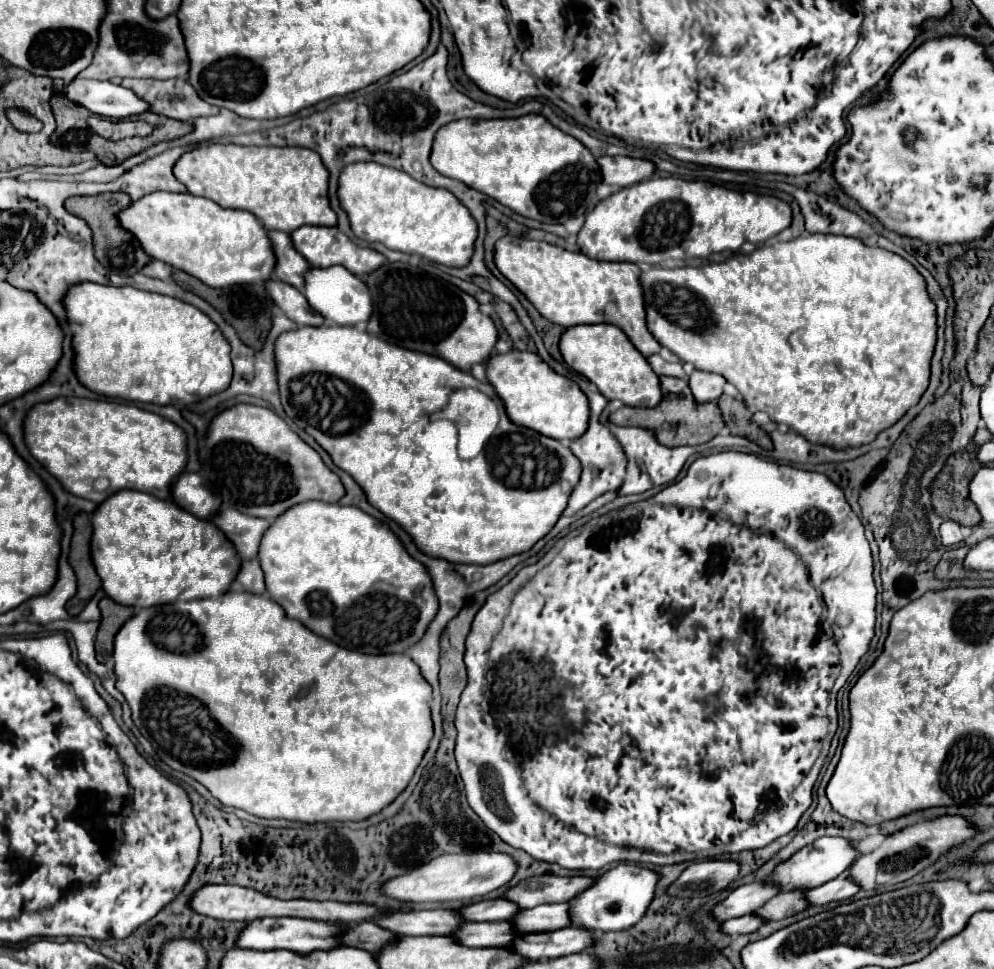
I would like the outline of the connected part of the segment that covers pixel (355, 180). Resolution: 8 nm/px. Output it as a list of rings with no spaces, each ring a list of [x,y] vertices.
[[[356,162],[342,170],[338,198],[348,212],[352,232],[360,240],[382,242],[390,250],[420,254],[422,258],[452,268],[470,264],[478,226],[468,208],[452,192],[416,182],[396,168],[376,162]]]

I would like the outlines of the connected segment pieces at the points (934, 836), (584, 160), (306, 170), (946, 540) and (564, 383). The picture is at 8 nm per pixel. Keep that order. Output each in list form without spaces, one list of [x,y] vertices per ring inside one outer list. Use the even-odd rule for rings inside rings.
[[[940,816],[928,822],[918,822],[914,826],[908,826],[900,832],[894,832],[888,836],[880,848],[876,848],[870,854],[858,856],[858,860],[850,866],[848,876],[858,880],[864,890],[874,890],[882,886],[900,884],[904,880],[910,880],[912,876],[920,874],[928,866],[936,864],[940,856],[944,856],[950,850],[956,850],[960,844],[966,844],[968,840],[978,834],[976,824],[966,820],[964,816]]]
[[[526,114],[520,118],[506,120],[450,122],[438,130],[430,162],[440,174],[460,180],[466,186],[492,196],[514,212],[546,224],[564,224],[570,218],[586,214],[590,202],[596,202],[594,190],[602,182],[600,164],[596,162],[592,152],[574,136],[564,134],[542,114]]]
[[[210,144],[186,152],[174,166],[174,176],[186,184],[190,194],[206,196],[222,208],[240,208],[252,212],[266,230],[294,232],[304,224],[336,226],[338,216],[328,200],[328,170],[316,152],[308,148],[266,148],[266,146],[236,146],[236,144]]]
[[[946,520],[940,526],[940,536],[942,536],[942,544],[944,546],[954,546],[962,540],[962,526],[954,520]]]
[[[520,350],[494,354],[486,362],[486,374],[514,424],[534,428],[536,432],[556,440],[576,440],[586,432],[590,422],[588,398],[574,380],[554,372],[538,354]]]

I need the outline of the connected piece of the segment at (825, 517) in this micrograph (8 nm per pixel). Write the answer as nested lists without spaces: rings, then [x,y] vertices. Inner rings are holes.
[[[728,450],[699,457],[690,464],[688,474],[682,480],[666,486],[656,496],[636,503],[635,506],[628,505],[618,512],[610,512],[592,522],[594,524],[572,530],[559,539],[537,563],[522,568],[506,586],[490,594],[472,622],[464,654],[468,684],[460,696],[460,704],[455,714],[458,736],[454,750],[470,808],[506,844],[526,850],[536,860],[558,864],[568,870],[600,870],[614,862],[664,866],[690,860],[696,854],[718,856],[764,848],[778,836],[790,832],[812,804],[813,786],[826,761],[830,740],[838,728],[838,691],[852,674],[860,658],[868,652],[874,638],[877,588],[872,576],[872,550],[866,540],[860,518],[848,506],[842,488],[836,486],[828,476],[820,472],[806,472],[792,466],[782,466],[754,454]],[[770,594],[774,594],[774,600],[762,600],[762,596]],[[824,614],[826,620],[830,620],[830,636],[824,630]],[[752,618],[756,618],[754,626],[762,626],[762,634],[760,630],[752,634]],[[750,650],[756,652],[754,660],[750,660]],[[548,686],[550,702],[554,704],[550,704],[550,716],[542,716],[542,720],[538,720],[536,714],[540,712],[536,710],[542,710],[542,704],[546,704]],[[510,734],[516,734],[516,757],[508,739]]]

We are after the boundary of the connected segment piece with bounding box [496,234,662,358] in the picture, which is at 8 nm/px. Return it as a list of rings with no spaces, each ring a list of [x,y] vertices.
[[[508,234],[496,244],[496,266],[550,322],[570,328],[578,324],[596,324],[602,318],[626,332],[630,342],[646,358],[660,352],[662,346],[646,324],[640,268],[636,264],[596,262],[582,252],[570,252],[548,242]]]

